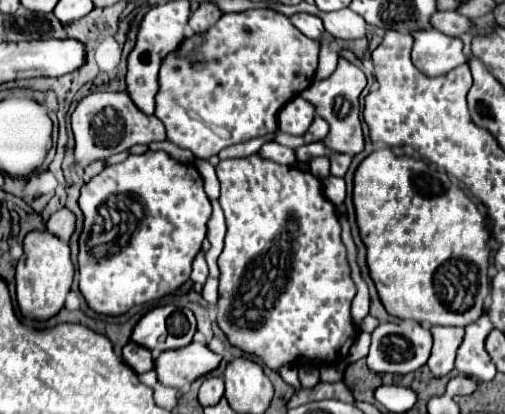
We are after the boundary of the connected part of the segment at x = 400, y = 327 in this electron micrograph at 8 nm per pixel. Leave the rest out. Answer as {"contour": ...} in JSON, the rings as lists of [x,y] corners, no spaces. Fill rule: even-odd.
{"contour":[[[379,324],[371,334],[371,346],[367,354],[367,366],[373,372],[395,372],[395,374],[409,374],[421,368],[431,352],[431,332],[421,324],[413,324],[407,328],[405,324]]]}

